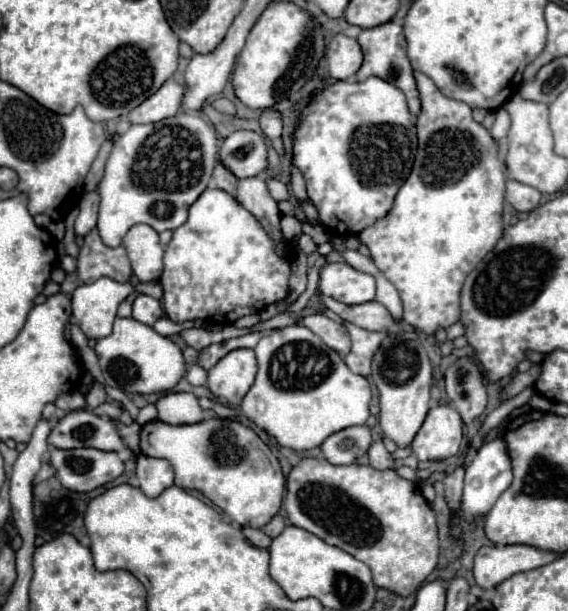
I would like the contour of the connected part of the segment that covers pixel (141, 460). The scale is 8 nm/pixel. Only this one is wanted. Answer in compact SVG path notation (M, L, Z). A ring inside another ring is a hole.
M138 455L136 475L140 481L140 489L146 497L158 497L164 489L174 485L174 471L166 459Z

